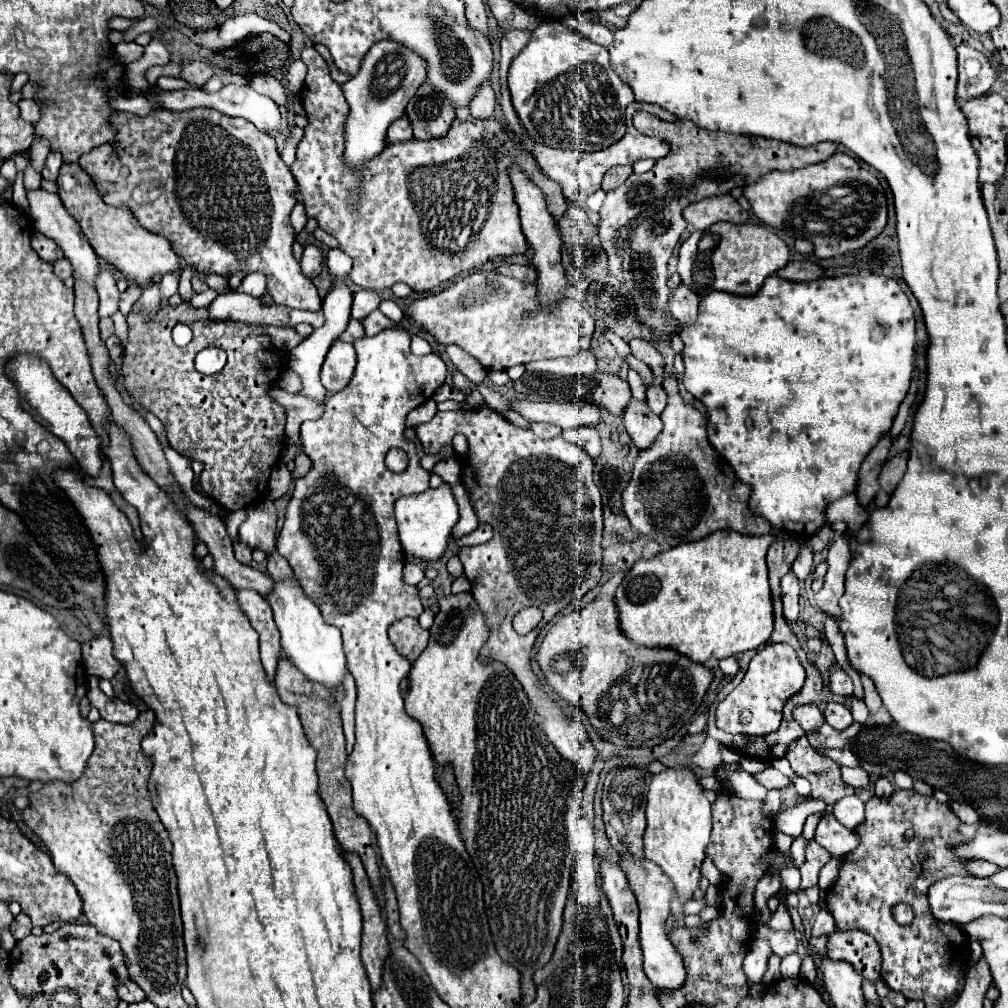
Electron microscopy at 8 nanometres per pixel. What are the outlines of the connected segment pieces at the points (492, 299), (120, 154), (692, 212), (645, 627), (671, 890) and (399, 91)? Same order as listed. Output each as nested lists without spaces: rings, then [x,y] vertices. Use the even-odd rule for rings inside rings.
[[[477,272],[457,280],[439,294],[419,298],[407,308],[407,316],[443,346],[461,346],[487,370],[507,370],[515,364],[573,356],[589,350],[595,326],[589,312],[575,298],[567,298],[567,308],[559,316],[543,316],[535,308],[533,284],[523,284],[497,272]],[[523,308],[531,308],[531,320],[523,318]]]
[[[207,108],[189,112],[155,110],[145,118],[119,112],[111,116],[111,124],[117,128],[117,154],[105,144],[79,160],[79,166],[93,176],[107,204],[131,208],[143,228],[165,236],[171,248],[203,274],[219,274],[223,278],[241,274],[245,278],[247,274],[261,272],[267,278],[265,292],[275,304],[309,312],[321,310],[321,300],[313,282],[299,272],[299,262],[291,254],[295,230],[289,222],[289,214],[297,202],[297,184],[291,170],[279,158],[277,144],[269,134],[259,134],[255,126],[243,118],[229,118]]]
[[[729,194],[703,198],[683,210],[683,218],[697,230],[709,228],[715,222],[747,222],[747,212]]]
[[[715,532],[715,536],[695,540],[695,544],[679,544],[679,548],[659,552],[649,560],[637,560],[615,592],[615,606],[623,636],[637,646],[673,648],[697,664],[703,664],[709,658],[721,660],[765,644],[773,628],[773,604],[765,554],[777,536],[782,536],[783,540],[792,538],[788,533],[739,536],[739,532]]]
[[[621,858],[620,864],[623,866],[623,870],[627,872],[629,884],[631,884],[631,888],[639,900],[639,908],[641,908],[639,924],[641,924],[641,950],[645,956],[645,962],[643,962],[645,974],[651,980],[651,984],[657,986],[657,990],[675,990],[685,980],[683,960],[681,960],[679,952],[675,950],[675,946],[669,942],[667,930],[665,930],[665,918],[669,912],[669,904],[675,898],[675,886],[665,876],[665,872],[649,860]]]
[[[383,40],[367,52],[361,72],[351,80],[341,84],[341,90],[349,104],[349,114],[345,118],[345,150],[343,160],[347,168],[357,176],[359,188],[353,188],[347,200],[347,206],[353,214],[357,214],[357,204],[361,200],[361,184],[363,184],[363,170],[367,162],[381,154],[385,148],[385,134],[393,120],[401,118],[405,112],[407,102],[415,96],[417,88],[425,82],[425,64],[419,60],[411,50],[391,44],[391,40]]]

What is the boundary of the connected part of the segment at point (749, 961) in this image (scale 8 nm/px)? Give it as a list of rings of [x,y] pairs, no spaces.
[[[755,938],[751,942],[751,948],[749,948],[745,960],[743,960],[743,972],[745,972],[749,984],[757,984],[763,980],[769,956],[771,956],[769,942],[763,938]]]

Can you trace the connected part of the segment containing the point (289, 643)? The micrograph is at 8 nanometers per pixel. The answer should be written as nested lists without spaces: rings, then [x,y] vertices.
[[[295,578],[275,582],[275,592],[271,592],[271,596],[267,596],[267,602],[273,610],[275,624],[281,632],[283,654],[305,678],[325,686],[337,698],[339,688],[343,688],[343,680],[347,674],[347,660],[345,660],[339,630],[321,620],[319,608],[303,594],[303,590]]]

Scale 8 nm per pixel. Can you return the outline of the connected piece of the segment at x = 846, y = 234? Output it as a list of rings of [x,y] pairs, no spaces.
[[[835,152],[831,158],[819,164],[811,164],[811,166],[797,168],[791,172],[771,170],[763,174],[759,180],[745,184],[743,196],[749,200],[753,214],[765,226],[773,228],[781,238],[791,236],[791,238],[811,240],[815,246],[817,258],[831,258],[837,254],[859,250],[869,240],[873,240],[887,224],[887,198],[885,198],[885,190],[879,178],[865,168],[859,168],[857,160],[843,152]]]

